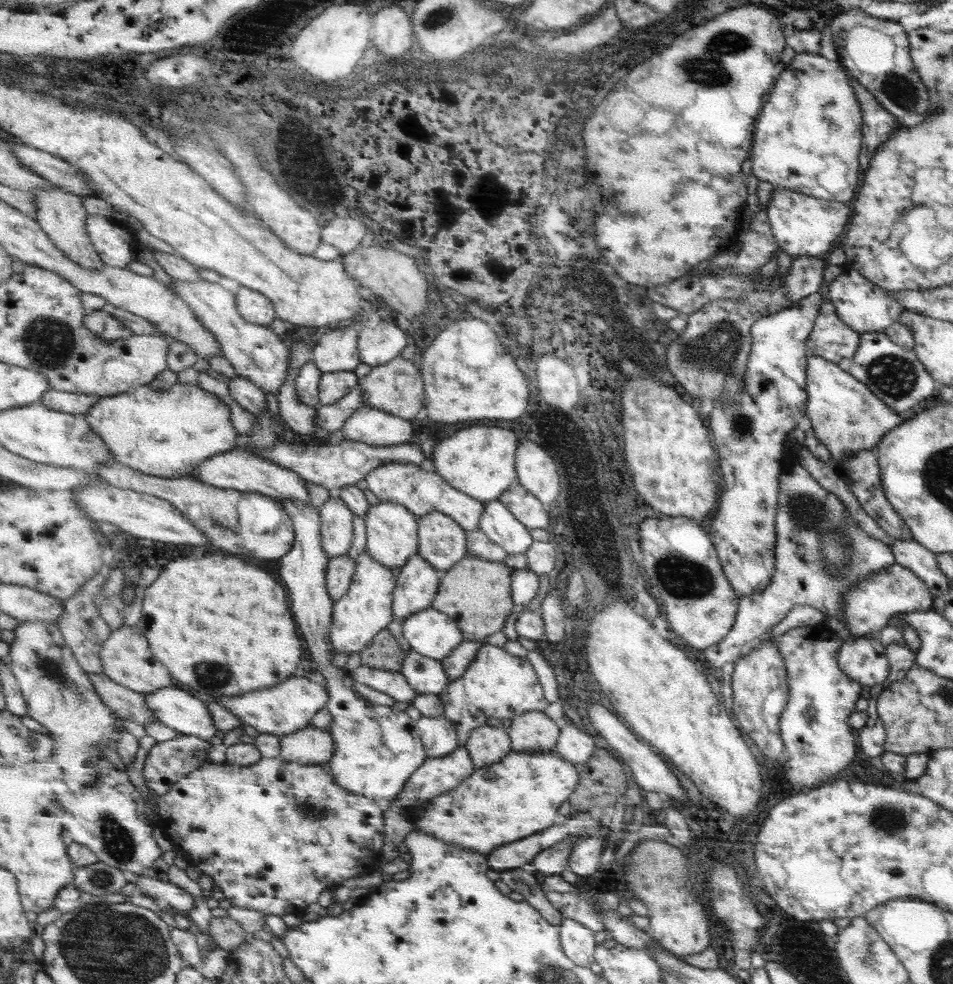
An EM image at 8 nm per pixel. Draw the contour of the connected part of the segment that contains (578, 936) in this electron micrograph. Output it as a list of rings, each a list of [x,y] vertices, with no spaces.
[[[563,918],[559,928],[561,928],[561,946],[565,956],[569,956],[577,966],[589,968],[595,954],[593,948],[597,948],[591,930],[571,918]]]

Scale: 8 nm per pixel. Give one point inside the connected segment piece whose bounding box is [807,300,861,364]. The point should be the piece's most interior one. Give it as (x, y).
(829, 339)

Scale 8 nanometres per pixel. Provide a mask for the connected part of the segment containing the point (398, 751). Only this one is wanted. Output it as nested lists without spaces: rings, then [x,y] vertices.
[[[281,502],[285,512],[289,512],[293,526],[297,528],[297,542],[293,550],[281,560],[279,576],[289,590],[289,598],[293,602],[293,614],[299,622],[299,628],[307,640],[307,650],[311,658],[319,664],[319,672],[327,680],[329,704],[333,716],[333,740],[337,742],[335,756],[331,758],[331,772],[343,790],[349,790],[355,796],[367,798],[371,802],[397,802],[397,794],[405,792],[405,786],[411,782],[413,774],[425,766],[429,754],[423,744],[423,732],[417,726],[417,720],[411,720],[405,712],[399,712],[391,706],[375,706],[361,698],[353,682],[355,678],[341,668],[331,664],[335,652],[331,642],[333,628],[333,612],[335,598],[329,596],[329,564],[331,556],[325,552],[325,536],[323,522],[319,510],[311,506]]]

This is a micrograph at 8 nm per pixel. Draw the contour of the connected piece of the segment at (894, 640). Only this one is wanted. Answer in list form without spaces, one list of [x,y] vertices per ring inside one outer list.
[[[881,628],[879,630],[879,638],[877,638],[883,646],[885,652],[885,660],[887,660],[887,678],[881,684],[873,684],[871,688],[865,690],[867,696],[867,722],[863,728],[859,728],[855,732],[857,736],[857,744],[861,748],[861,752],[869,758],[877,758],[885,752],[885,728],[883,722],[879,722],[877,716],[877,696],[895,680],[901,680],[907,676],[907,670],[915,664],[915,656],[913,652],[909,652],[907,644],[903,644],[901,634],[897,632],[897,628]]]

